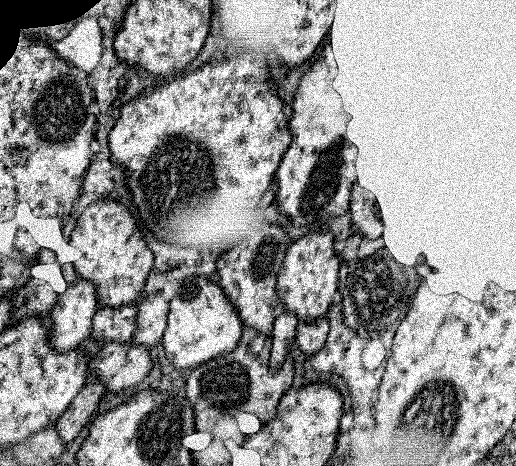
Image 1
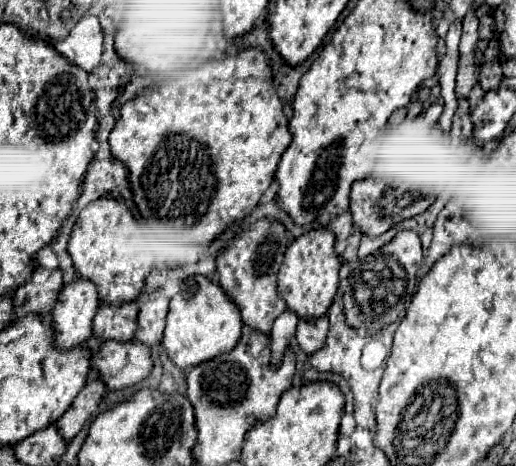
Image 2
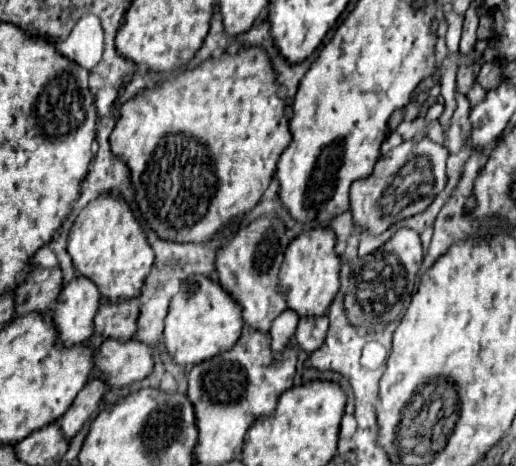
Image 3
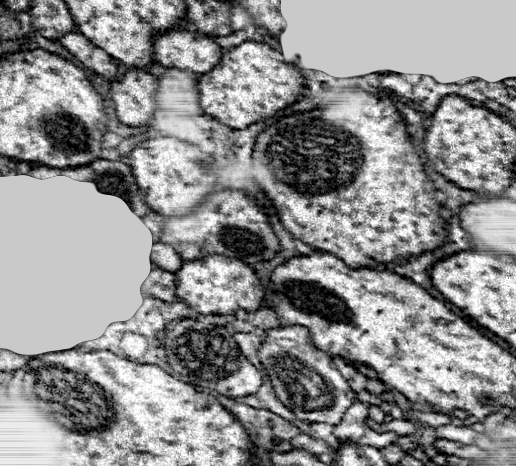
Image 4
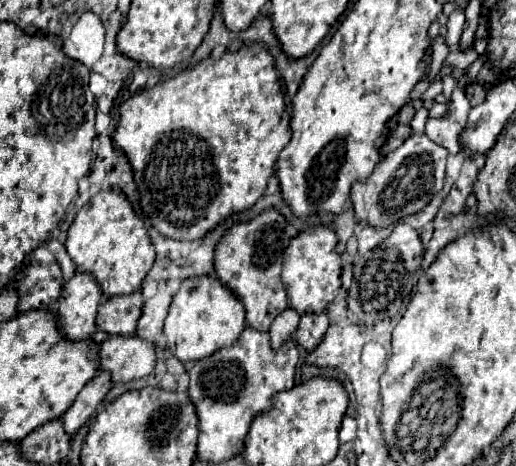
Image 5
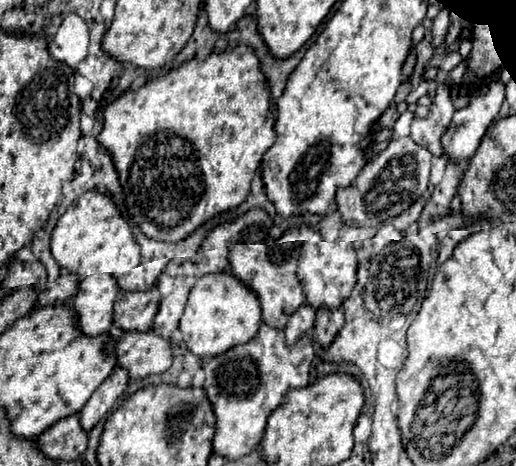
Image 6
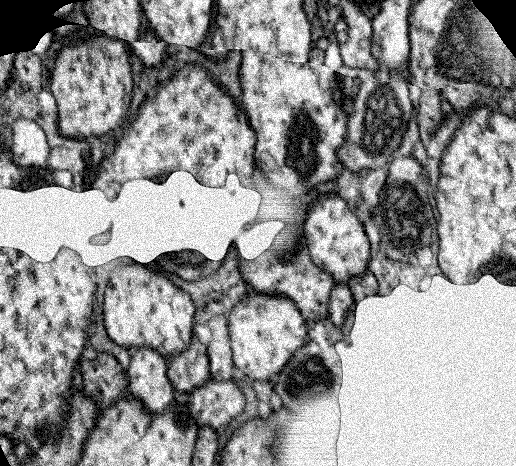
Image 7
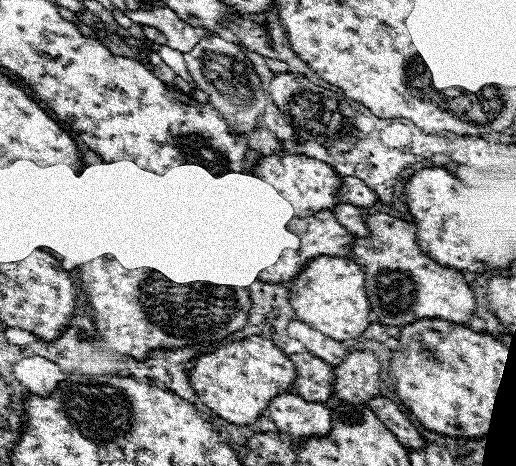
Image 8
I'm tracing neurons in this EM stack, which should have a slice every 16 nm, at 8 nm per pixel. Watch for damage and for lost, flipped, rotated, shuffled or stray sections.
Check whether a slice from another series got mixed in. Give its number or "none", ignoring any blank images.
none

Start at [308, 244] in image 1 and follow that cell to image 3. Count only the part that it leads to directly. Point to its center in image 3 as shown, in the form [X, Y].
[310, 277]

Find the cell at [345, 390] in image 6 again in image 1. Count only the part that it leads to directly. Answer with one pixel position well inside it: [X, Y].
[296, 445]

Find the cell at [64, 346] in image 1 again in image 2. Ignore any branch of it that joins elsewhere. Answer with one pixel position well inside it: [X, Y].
[73, 318]

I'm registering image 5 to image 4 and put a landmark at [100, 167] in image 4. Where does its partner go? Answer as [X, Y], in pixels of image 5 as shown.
[196, 392]

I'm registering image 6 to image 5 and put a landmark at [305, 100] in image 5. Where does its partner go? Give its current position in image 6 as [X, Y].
[289, 102]

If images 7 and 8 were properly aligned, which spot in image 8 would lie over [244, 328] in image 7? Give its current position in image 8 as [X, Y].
[315, 311]

